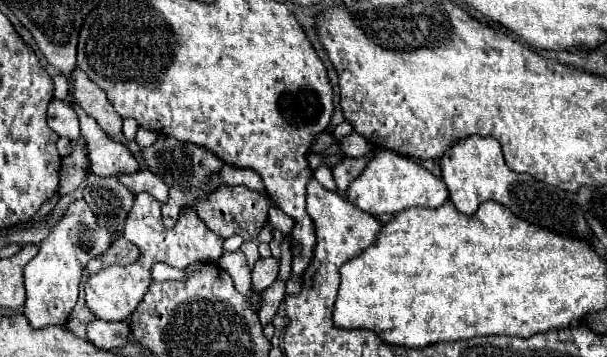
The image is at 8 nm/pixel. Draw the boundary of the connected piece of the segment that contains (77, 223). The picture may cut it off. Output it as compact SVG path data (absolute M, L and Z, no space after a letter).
M83 199L73 201L67 207L65 215L59 219L59 223L51 229L47 239L41 241L39 253L25 265L27 321L37 329L47 325L63 325L77 303L83 269L93 257L107 253L113 243L115 243L113 231L97 225L97 217L89 209L89 205Z

